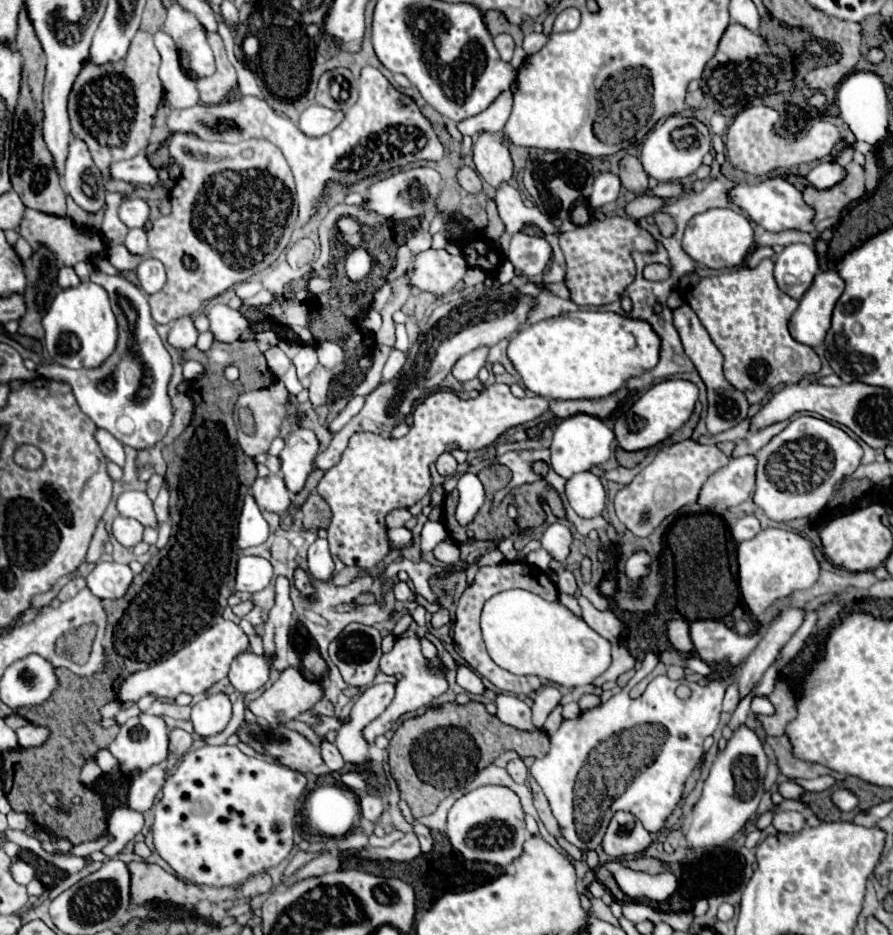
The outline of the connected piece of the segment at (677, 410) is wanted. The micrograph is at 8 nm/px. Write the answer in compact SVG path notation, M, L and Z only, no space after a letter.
M662 380L644 392L628 412L614 420L614 434L624 450L644 450L670 438L690 418L698 400L698 388L686 380Z

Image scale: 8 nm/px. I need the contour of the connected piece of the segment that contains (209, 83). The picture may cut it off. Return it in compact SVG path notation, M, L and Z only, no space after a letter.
M206 32L210 46L214 48L214 56L216 56L216 74L214 76L192 76L192 80L198 86L200 92L200 102L202 104L220 104L228 98L228 90L236 88L236 70L230 64L226 50L224 50L224 42L220 38L218 32Z

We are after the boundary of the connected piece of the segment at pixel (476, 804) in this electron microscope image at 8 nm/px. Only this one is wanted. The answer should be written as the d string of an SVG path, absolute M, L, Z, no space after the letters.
M480 786L454 802L448 814L446 830L452 846L468 860L484 860L498 866L510 866L524 852L526 822L518 794L504 786Z

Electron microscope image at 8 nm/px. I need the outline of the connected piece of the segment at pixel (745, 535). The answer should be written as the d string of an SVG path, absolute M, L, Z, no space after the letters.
M742 516L736 526L732 528L732 536L742 542L742 540L748 540L748 538L754 538L758 532L760 532L760 522L756 516Z

